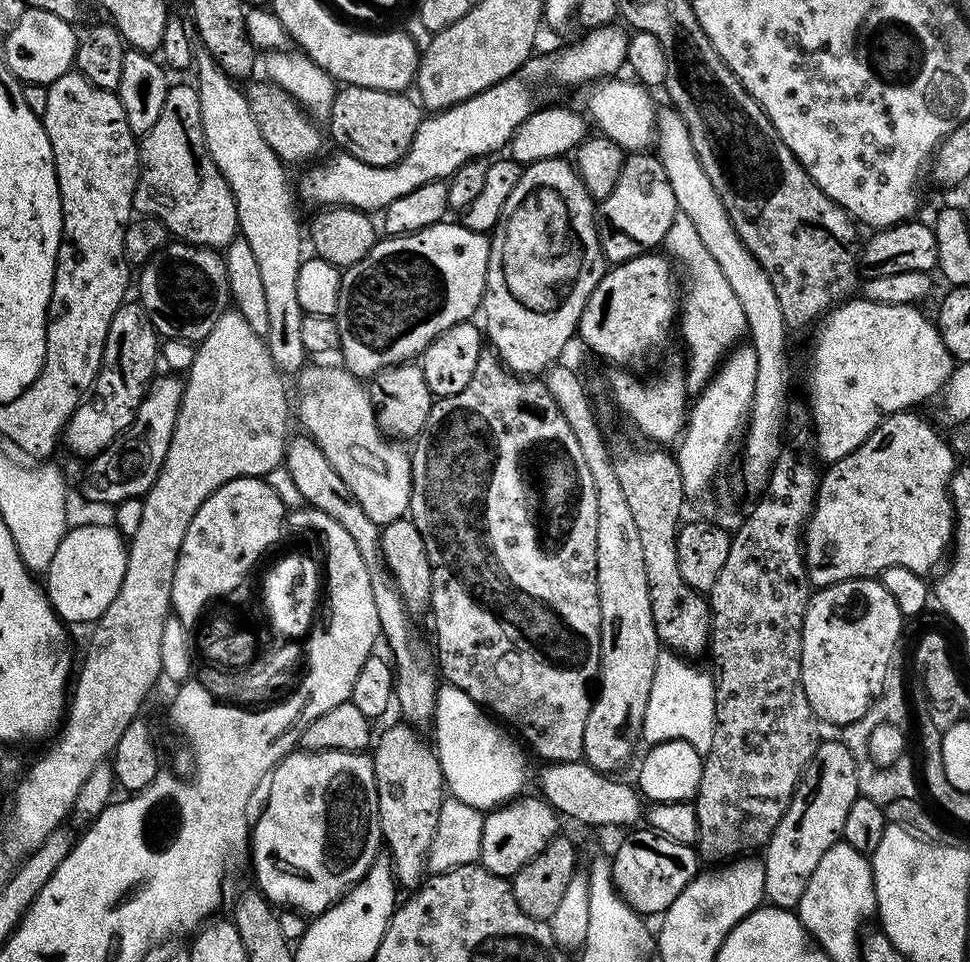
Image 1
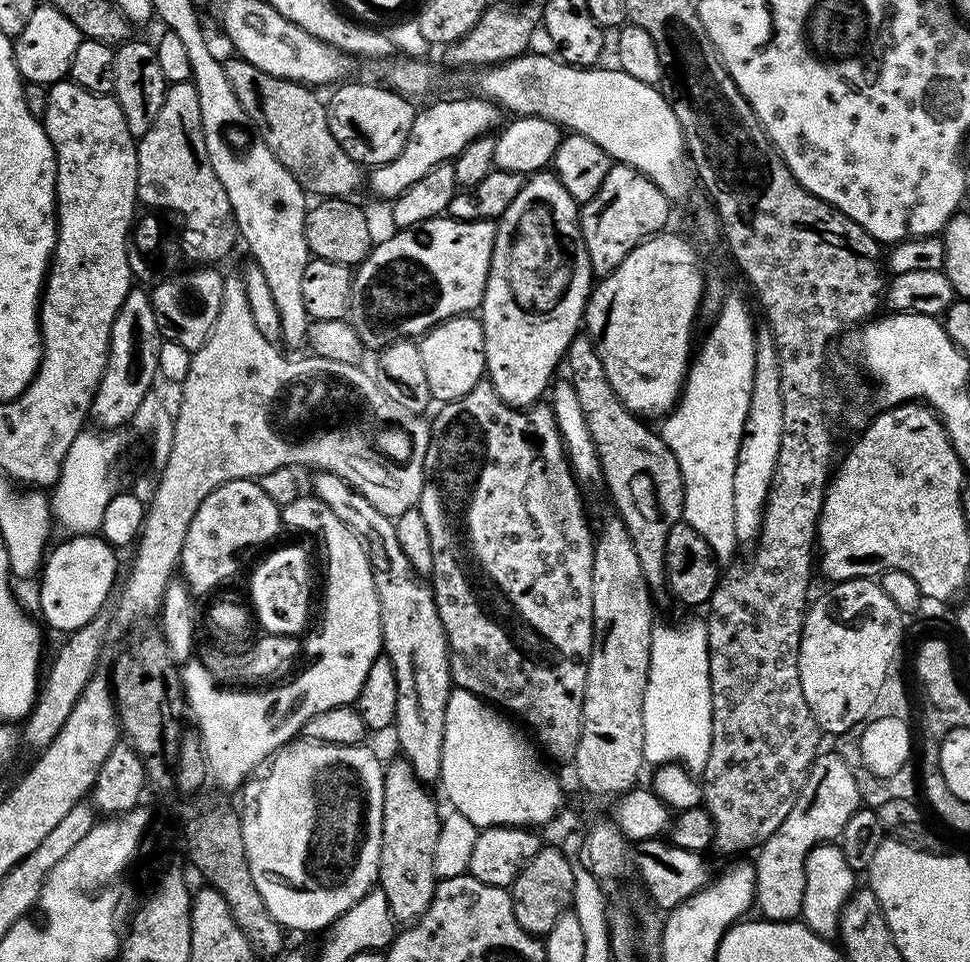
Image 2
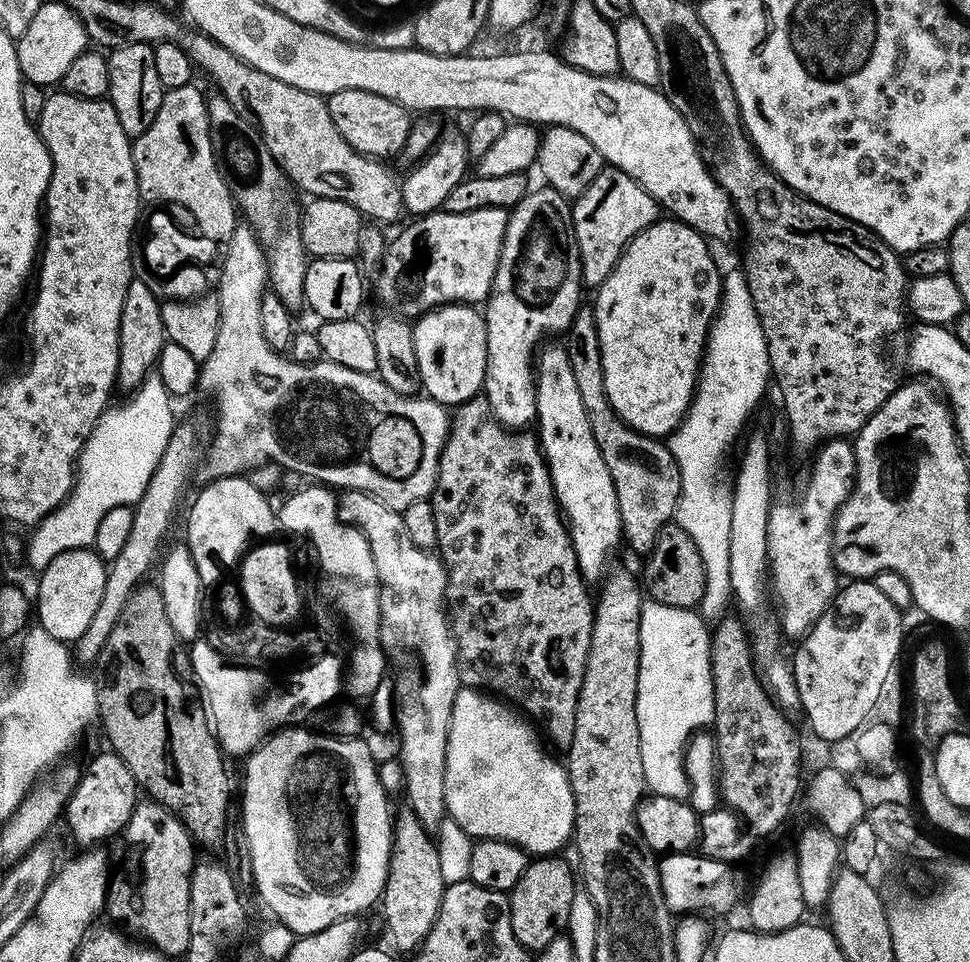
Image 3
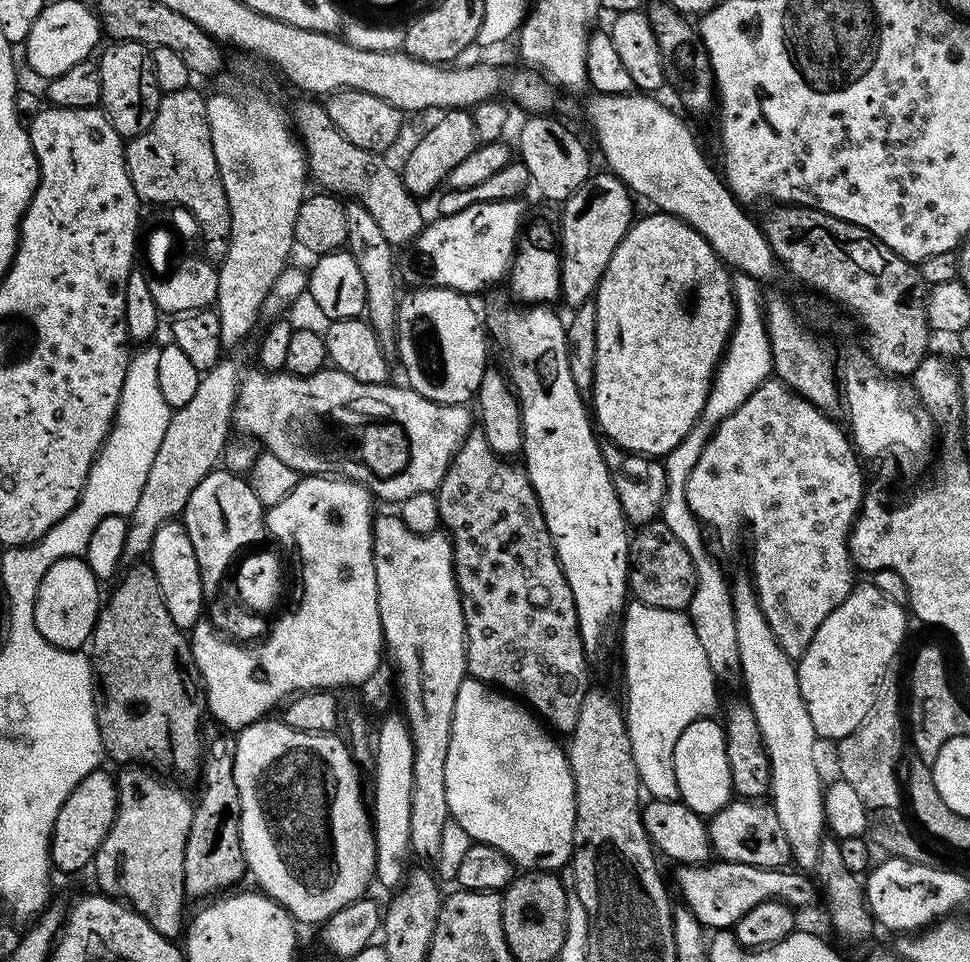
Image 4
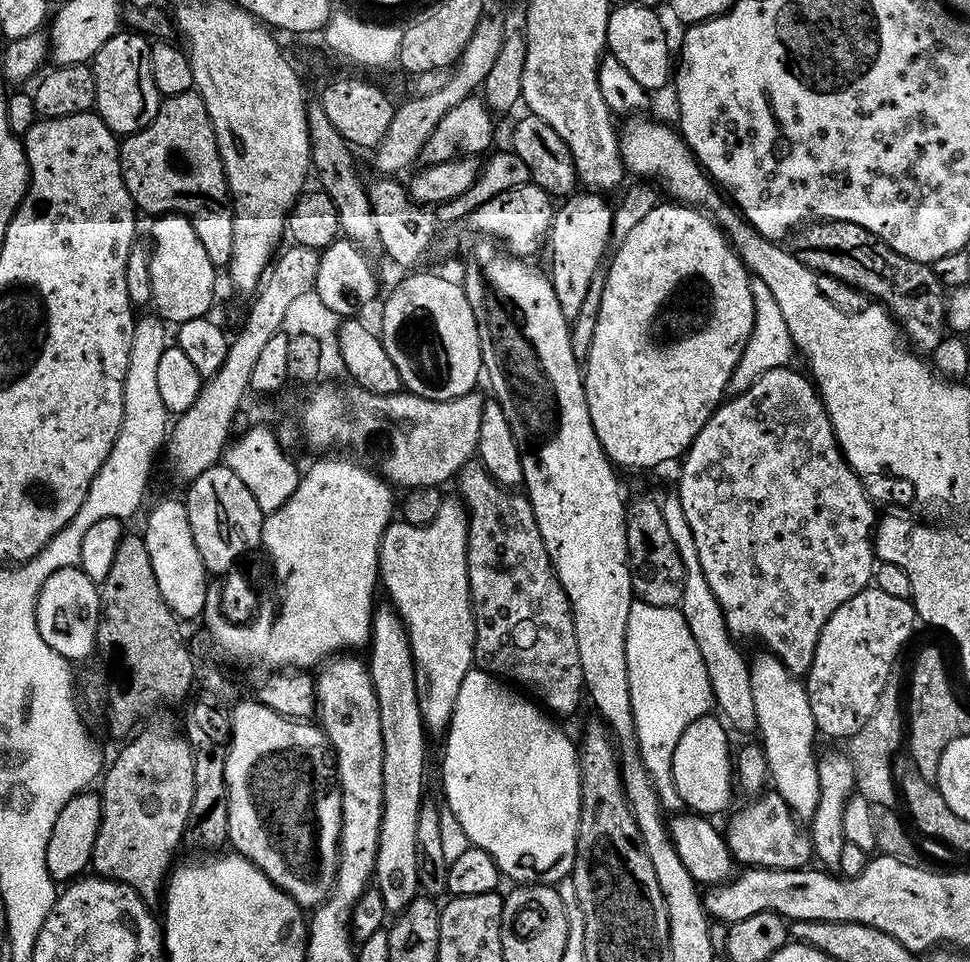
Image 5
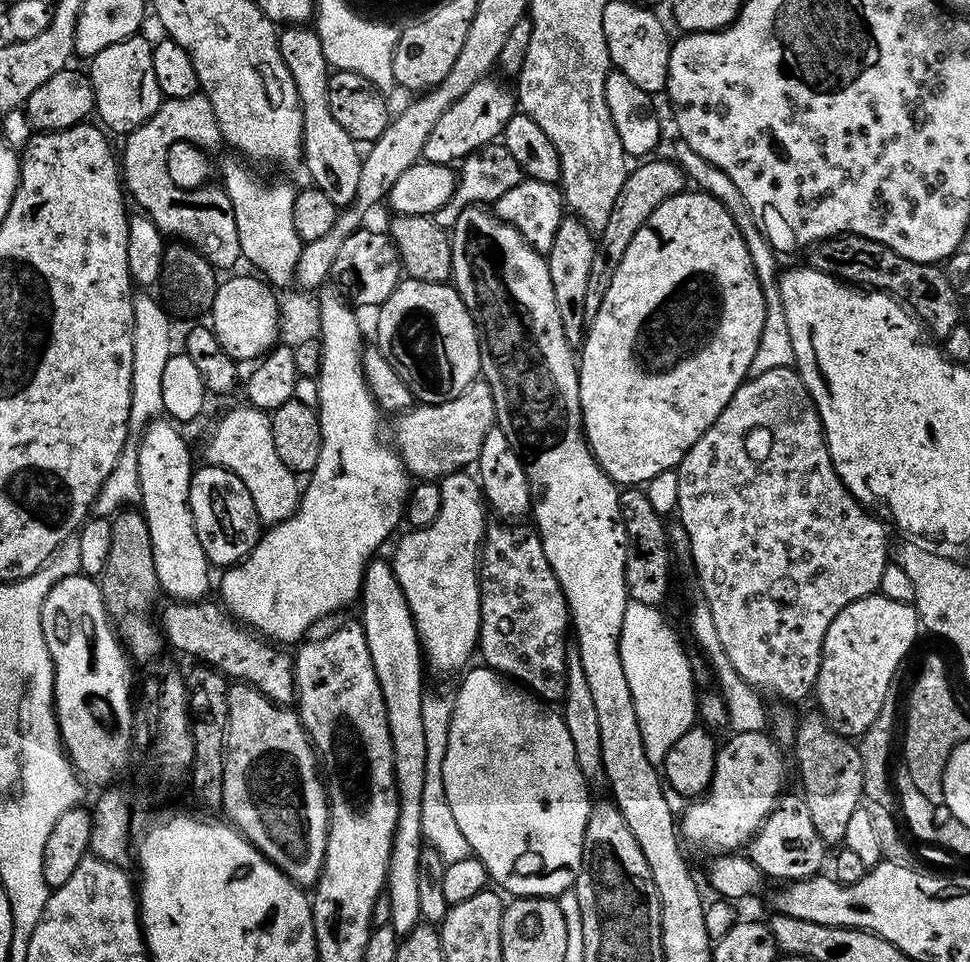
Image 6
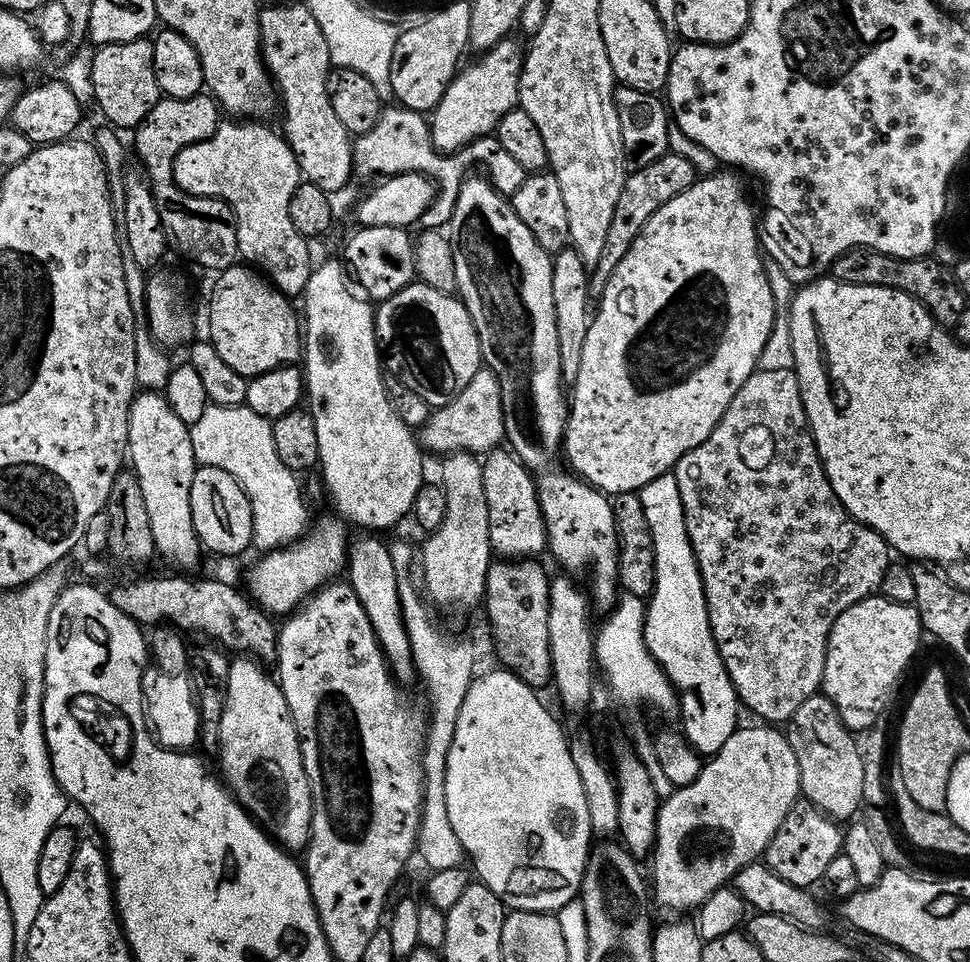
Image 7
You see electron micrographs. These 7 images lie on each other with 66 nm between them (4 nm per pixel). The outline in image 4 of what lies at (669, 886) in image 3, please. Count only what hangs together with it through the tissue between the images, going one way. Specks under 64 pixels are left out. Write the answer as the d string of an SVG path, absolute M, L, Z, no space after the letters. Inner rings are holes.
M738 862L712 863L686 864L675 869L676 888L684 899L681 900L683 907L690 909L696 921L705 929L735 929L737 922L746 914L750 914L754 906L767 900L780 900L784 904L789 904L793 910L810 907L816 896L818 900L818 888L813 877L803 871L759 868Z

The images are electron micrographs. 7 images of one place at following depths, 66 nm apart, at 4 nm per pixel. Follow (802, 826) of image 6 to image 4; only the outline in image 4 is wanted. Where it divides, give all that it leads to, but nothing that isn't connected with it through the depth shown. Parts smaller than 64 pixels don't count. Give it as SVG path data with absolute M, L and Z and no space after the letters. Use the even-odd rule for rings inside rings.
M733 798L707 821L712 851L723 862L738 862L746 866L783 869L792 860L792 847L778 822L771 803L756 798Z

